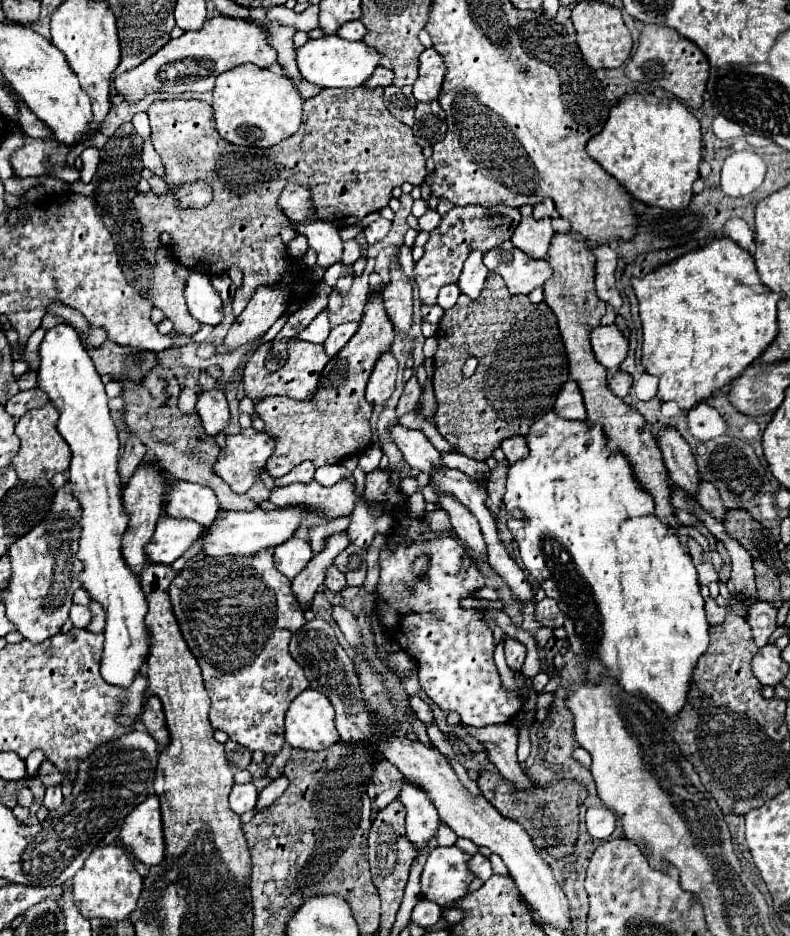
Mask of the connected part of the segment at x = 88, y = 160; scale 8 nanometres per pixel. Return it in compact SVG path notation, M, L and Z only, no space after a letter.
M87 147L80 155L82 160L82 168L80 170L81 181L90 183L98 169L100 163L100 153L95 147Z

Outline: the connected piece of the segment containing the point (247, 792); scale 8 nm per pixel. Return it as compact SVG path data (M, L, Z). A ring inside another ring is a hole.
M252 783L234 785L232 791L230 791L230 809L236 815L252 811L254 805L256 805L256 795L258 795L258 791L256 791L256 787Z

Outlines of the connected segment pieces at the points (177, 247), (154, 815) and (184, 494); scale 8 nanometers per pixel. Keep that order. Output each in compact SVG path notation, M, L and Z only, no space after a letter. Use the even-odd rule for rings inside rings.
M360 87L360 89L322 89L316 97L304 101L304 117L300 123L298 133L280 141L268 149L254 149L242 145L226 143L220 133L216 131L212 107L204 101L156 101L150 105L150 129L152 129L152 143L164 163L164 183L168 187L166 195L156 195L154 191L136 193L132 205L140 219L142 243L144 249L156 253L164 243L160 241L160 233L168 231L172 243L168 245L174 259L186 267L188 271L200 271L204 275L222 275L228 269L236 267L244 273L242 285L236 289L232 301L232 313L238 317L258 287L272 287L280 285L284 277L290 277L286 285L290 291L290 301L298 299L306 303L312 299L318 283L310 279L310 269L304 267L300 261L292 259L280 239L280 231L284 227L294 229L294 223L286 217L286 213L278 207L278 197L282 187L288 183L306 185L310 189L310 201L314 203L316 217L320 221L332 223L334 227L350 227L360 223L368 213L380 211L388 207L392 199L392 189L402 183L422 185L426 177L426 157L422 155L422 147L416 145L414 133L410 127L394 119L382 101L384 89L376 87ZM204 181L212 187L212 201L206 207L192 209L192 207L178 207L176 201L176 187L180 183Z
M156 795L146 797L130 811L120 827L120 841L146 865L158 865L164 859L164 839L160 829L160 803Z
M176 481L176 489L168 495L166 513L174 519L192 519L206 527L216 519L218 509L220 505L212 489L188 481Z

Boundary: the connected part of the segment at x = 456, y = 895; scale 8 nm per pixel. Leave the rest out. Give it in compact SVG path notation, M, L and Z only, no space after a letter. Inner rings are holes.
M456 845L436 847L422 871L422 897L436 901L444 909L464 897L466 887L472 883L472 873L464 869L468 857Z

